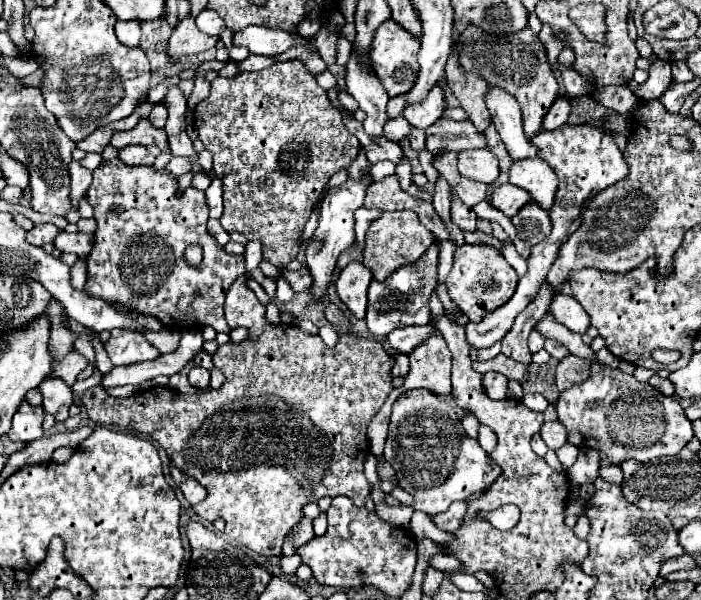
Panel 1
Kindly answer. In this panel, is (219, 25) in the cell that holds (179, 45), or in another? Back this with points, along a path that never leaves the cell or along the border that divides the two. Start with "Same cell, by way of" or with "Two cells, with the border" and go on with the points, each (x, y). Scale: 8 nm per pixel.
Two cells, with the border (195, 19), (200, 31), (219, 39)

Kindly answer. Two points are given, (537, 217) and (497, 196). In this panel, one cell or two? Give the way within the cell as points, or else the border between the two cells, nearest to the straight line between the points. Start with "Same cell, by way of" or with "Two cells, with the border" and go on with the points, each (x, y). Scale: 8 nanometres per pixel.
Two cells, with the border (511, 218), (514, 217), (514, 215), (517, 215), (520, 212), (520, 209), (523, 209), (526, 205), (529, 205), (530, 203), (534, 202)

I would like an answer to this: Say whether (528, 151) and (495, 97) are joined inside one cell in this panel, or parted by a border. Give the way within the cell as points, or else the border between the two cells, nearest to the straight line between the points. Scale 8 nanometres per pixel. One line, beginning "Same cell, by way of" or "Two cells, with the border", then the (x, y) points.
Same cell, by way of (509, 126)

